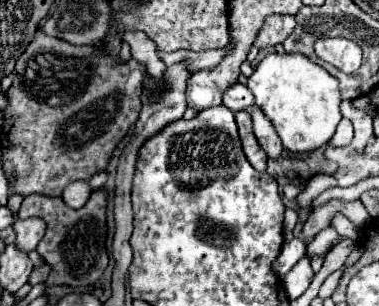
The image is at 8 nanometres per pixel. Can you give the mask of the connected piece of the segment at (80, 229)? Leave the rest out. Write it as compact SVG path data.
M103 189L91 193L87 205L83 205L81 209L69 209L65 203L57 201L55 197L29 195L23 199L17 217L29 219L35 215L43 219L47 225L45 235L37 245L37 251L41 253L45 263L51 267L51 273L45 285L85 287L85 285L93 285L103 275L109 261L107 249L105 249L105 235L107 235L105 205L107 205L107 197Z

